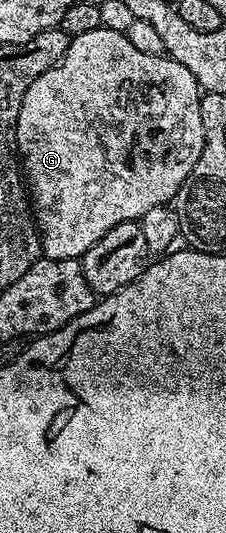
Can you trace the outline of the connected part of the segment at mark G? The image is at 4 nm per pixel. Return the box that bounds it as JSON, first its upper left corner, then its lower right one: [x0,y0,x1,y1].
[16,28,204,260]

